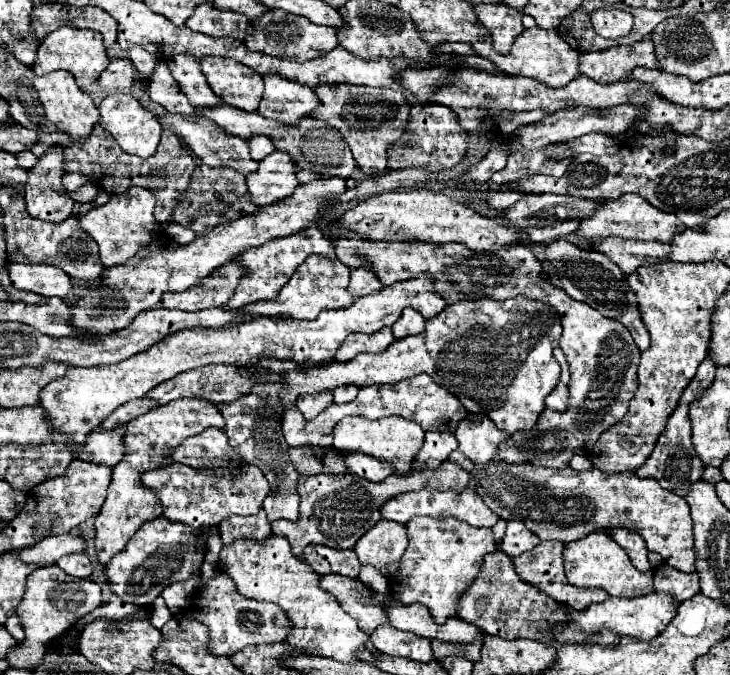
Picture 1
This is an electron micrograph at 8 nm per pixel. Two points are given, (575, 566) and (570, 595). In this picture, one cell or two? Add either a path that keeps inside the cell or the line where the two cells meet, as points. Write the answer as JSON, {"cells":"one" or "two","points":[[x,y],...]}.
{"cells":"two","points":[[564,543],[564,570],[569,585],[578,586],[578,588],[581,589],[602,589],[605,590],[605,593],[610,594],[610,597]]}

